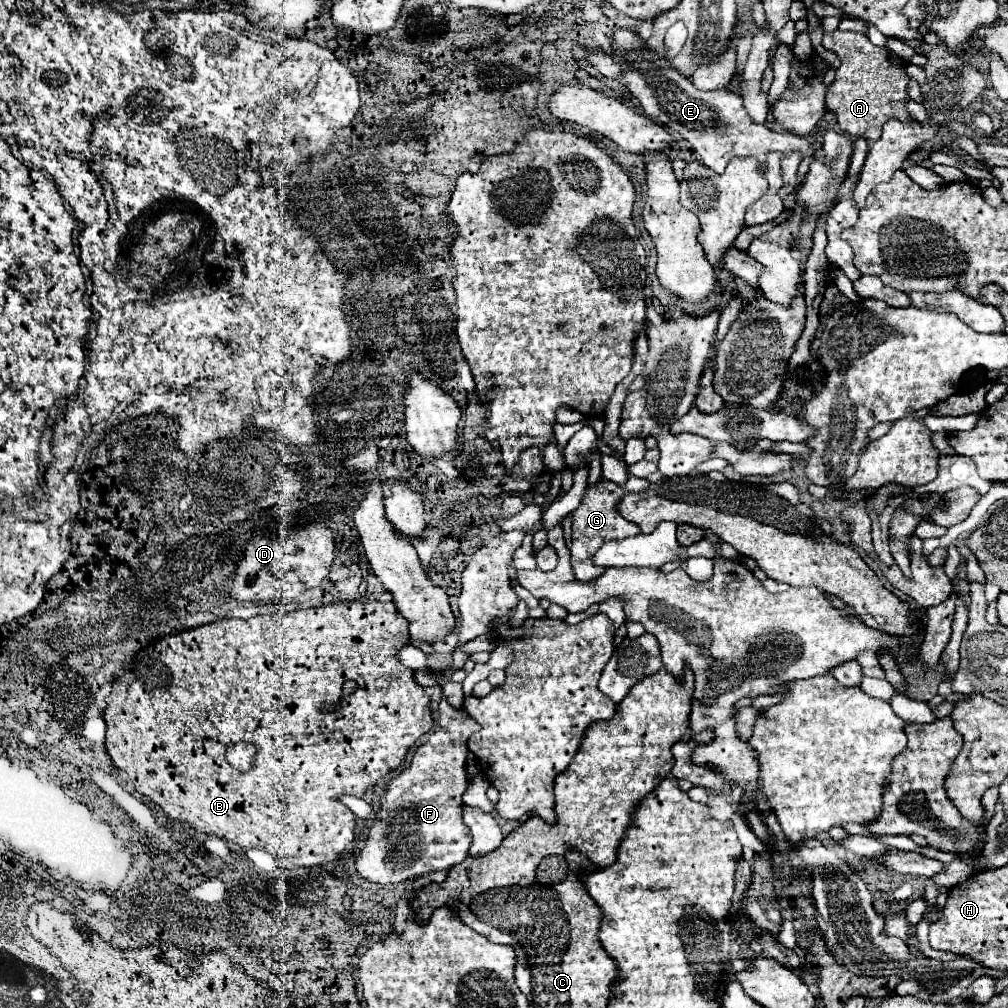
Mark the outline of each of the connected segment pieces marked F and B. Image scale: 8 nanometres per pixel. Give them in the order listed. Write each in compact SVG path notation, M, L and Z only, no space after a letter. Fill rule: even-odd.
M444 698L440 700L438 712L440 712L436 724L438 728L430 734L430 738L422 746L418 746L412 764L386 786L386 792L380 798L380 812L376 814L376 820L368 834L368 842L356 858L358 874L370 882L396 884L408 878L426 876L428 872L434 870L450 870L468 856L472 834L468 826L464 826L462 822L462 794L468 786L466 776L466 756L470 752L468 738L474 732L478 732L478 724L466 712L452 708Z
M354 600L354 602L340 602L340 604L324 604L318 608L304 608L286 614L268 614L268 616L252 616L248 620L242 618L224 618L214 624L198 626L194 630L162 638L134 656L134 660L126 666L126 674L112 684L112 692L106 696L106 750L112 762L128 774L128 780L134 784L136 792L148 796L154 804L158 804L170 818L190 824L194 830L220 836L238 844L240 848L262 848L266 852L274 852L278 856L278 844L288 844L290 854L300 854L298 848L304 852L304 864L318 864L318 862L332 862L346 854L346 848L356 838L356 816L350 812L340 798L342 796L356 796L362 798L370 786L376 786L378 780L400 768L408 748L434 726L432 712L430 712L430 698L414 678L414 670L406 668L398 660L398 652L410 642L408 622L402 618L394 606L394 602L370 602L370 600ZM356 682L354 692L346 694L344 684ZM246 714L246 728L242 722L242 732L232 732L232 720L244 718ZM234 742L254 742L258 746L256 764L252 770L238 772L226 762L226 746Z

